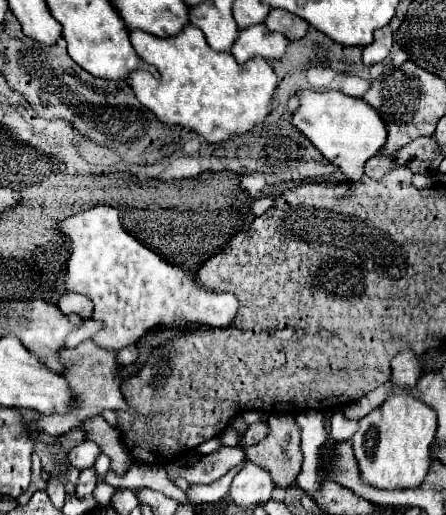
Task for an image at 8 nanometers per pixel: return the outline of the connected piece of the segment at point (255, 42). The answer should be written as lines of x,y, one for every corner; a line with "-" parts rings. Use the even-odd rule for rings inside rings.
260,23
250,25
248,29
240,29
230,51
238,63
246,63
254,55
262,55
264,59
274,61
284,55
286,45
288,41
280,33
272,33
264,23

